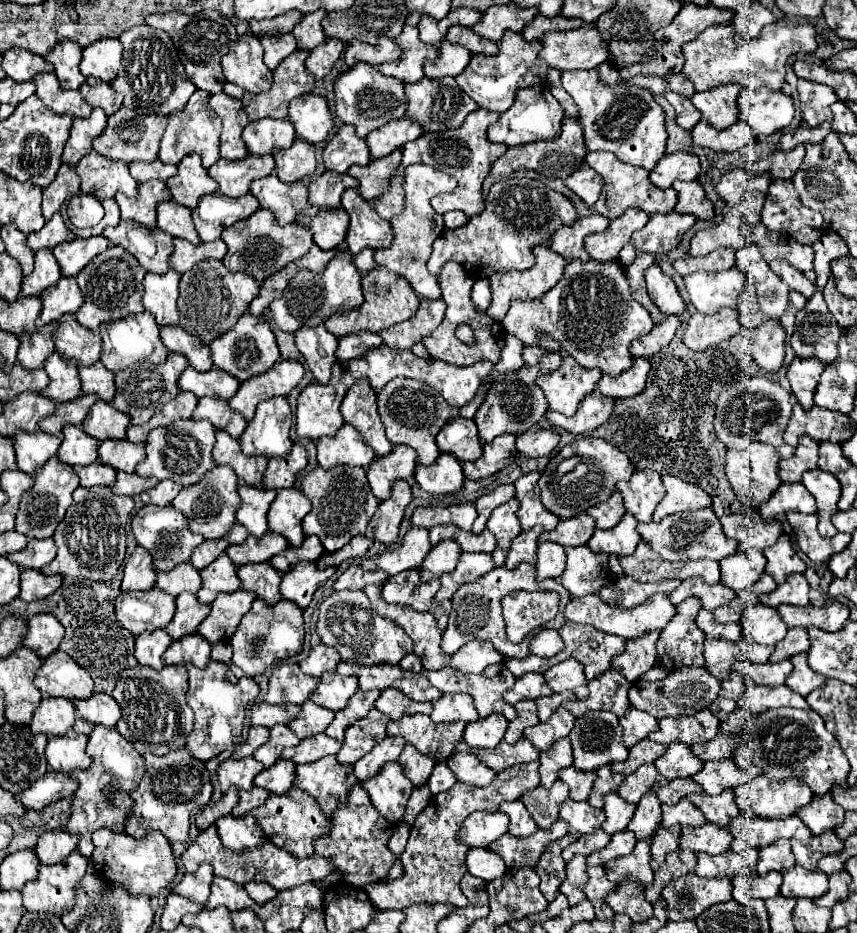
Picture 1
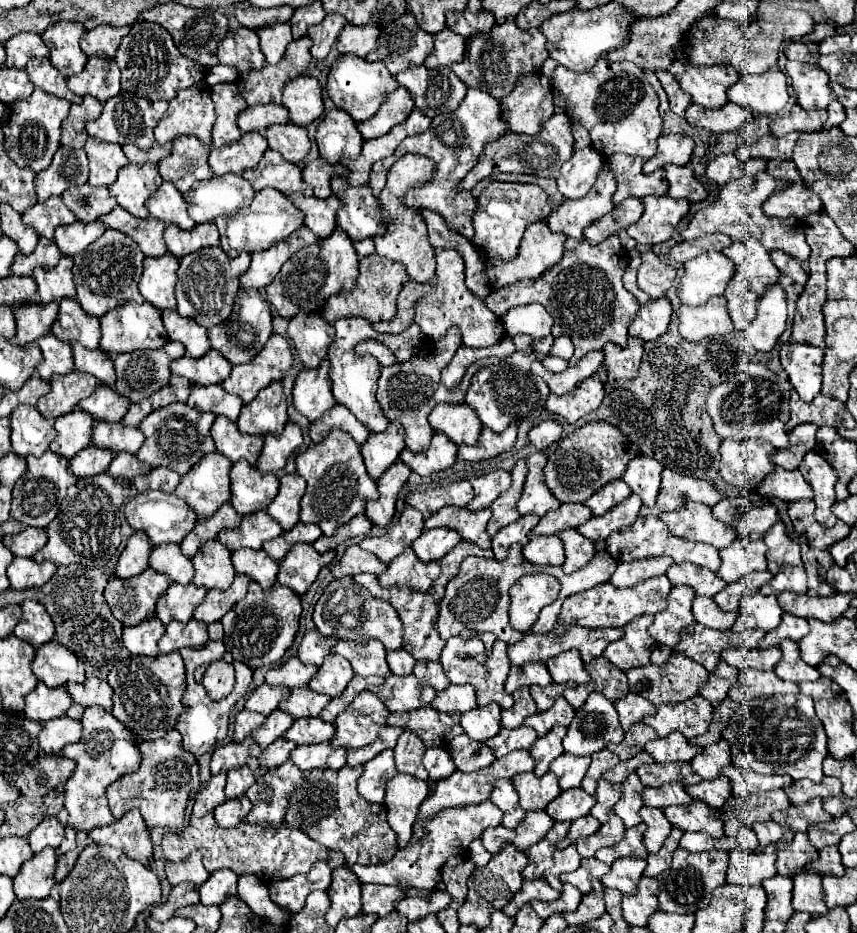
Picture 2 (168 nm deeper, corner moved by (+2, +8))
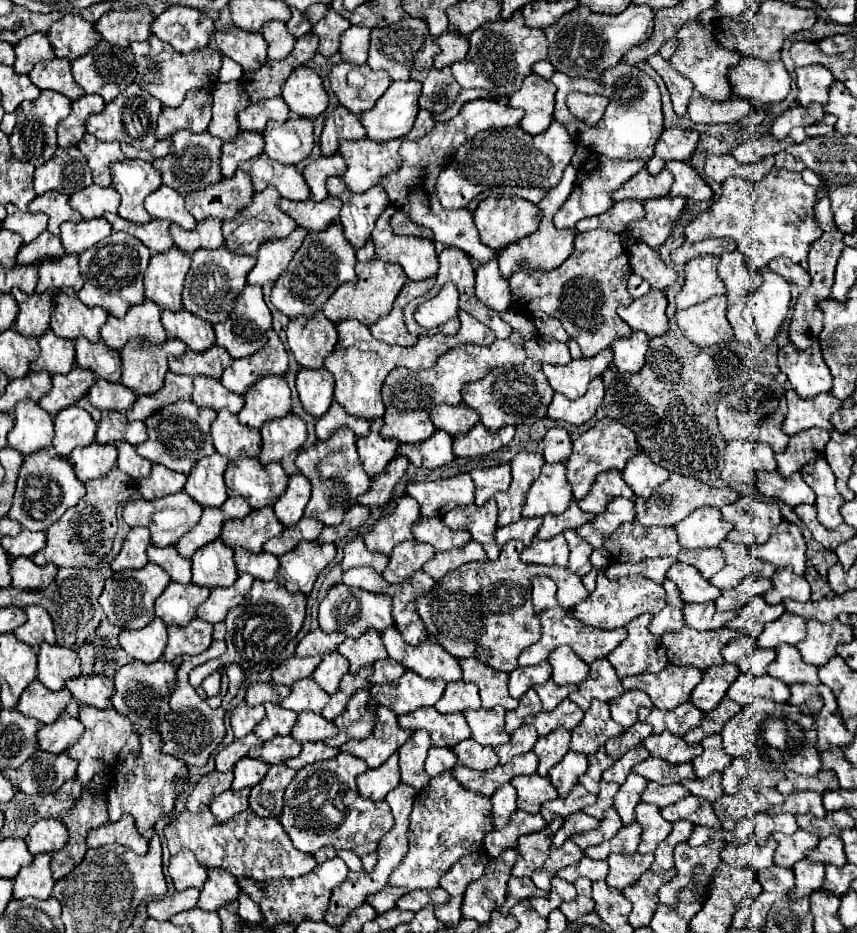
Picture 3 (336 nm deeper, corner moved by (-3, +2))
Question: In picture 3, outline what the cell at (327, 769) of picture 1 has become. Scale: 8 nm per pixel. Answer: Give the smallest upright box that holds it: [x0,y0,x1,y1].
[284,742,340,770]

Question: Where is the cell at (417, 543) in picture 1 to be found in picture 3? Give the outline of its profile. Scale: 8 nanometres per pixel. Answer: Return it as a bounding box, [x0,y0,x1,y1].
[364,494,420,554]

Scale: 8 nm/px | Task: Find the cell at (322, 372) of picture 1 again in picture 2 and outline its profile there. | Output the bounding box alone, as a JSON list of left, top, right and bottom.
[289,314,333,368]

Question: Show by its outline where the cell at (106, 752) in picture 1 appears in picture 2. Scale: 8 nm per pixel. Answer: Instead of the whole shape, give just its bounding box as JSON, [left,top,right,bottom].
[63,706,141,832]

